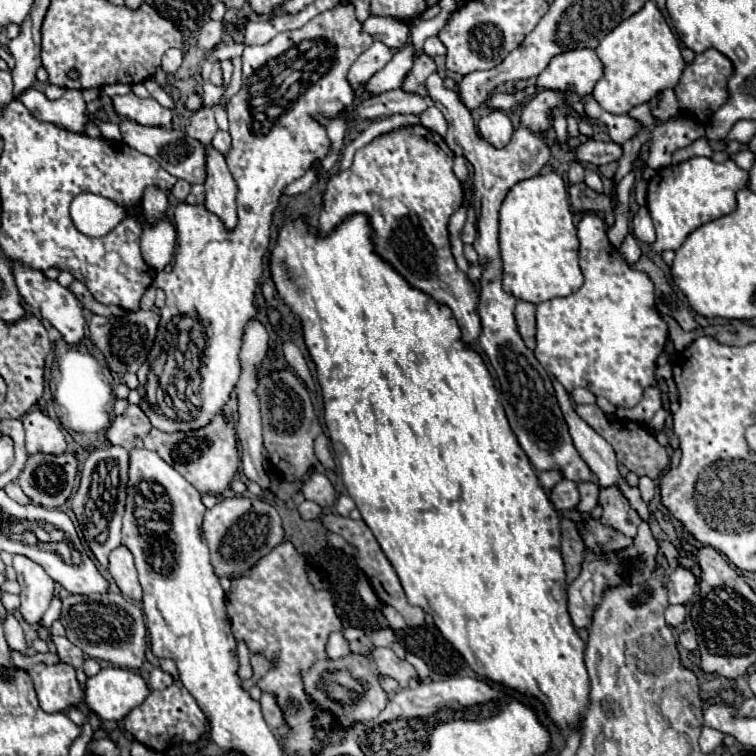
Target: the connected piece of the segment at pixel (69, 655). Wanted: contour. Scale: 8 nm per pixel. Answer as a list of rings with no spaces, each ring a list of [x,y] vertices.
[[[50,633],[51,639],[54,642],[59,659],[75,668],[77,671],[77,679],[81,690],[85,692],[85,684],[87,676],[83,671],[84,654],[82,650],[66,639],[66,637],[57,637]]]

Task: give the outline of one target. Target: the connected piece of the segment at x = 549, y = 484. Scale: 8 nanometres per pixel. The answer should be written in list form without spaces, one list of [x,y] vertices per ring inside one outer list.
[[[542,471],[540,473],[540,485],[546,491],[550,491],[558,481],[562,481],[562,473],[558,473],[558,471]]]

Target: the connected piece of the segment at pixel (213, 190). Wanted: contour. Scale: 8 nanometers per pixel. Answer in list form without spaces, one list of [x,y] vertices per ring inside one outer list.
[[[210,147],[208,153],[208,161],[206,161],[206,169],[208,169],[208,177],[206,177],[206,211],[214,213],[220,217],[220,221],[224,223],[224,227],[228,231],[232,231],[238,223],[236,217],[236,181],[232,177],[232,173],[226,167],[226,159],[222,153],[218,153],[214,147]]]

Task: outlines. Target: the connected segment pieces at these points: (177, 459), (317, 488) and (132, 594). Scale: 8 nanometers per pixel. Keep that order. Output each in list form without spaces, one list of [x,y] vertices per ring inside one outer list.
[[[218,415],[206,429],[198,429],[194,433],[164,433],[158,429],[152,429],[146,435],[144,447],[150,451],[156,451],[168,465],[172,465],[194,489],[200,493],[218,495],[224,493],[224,489],[234,479],[240,459],[236,451],[236,439],[234,439],[234,425],[226,415]]]
[[[312,473],[312,475],[302,483],[300,493],[302,493],[306,499],[318,503],[318,505],[324,507],[324,509],[332,507],[332,505],[334,505],[334,497],[336,497],[332,483],[330,483],[324,475],[320,475],[320,473]]]
[[[120,545],[110,553],[108,571],[126,597],[140,601],[142,589],[140,589],[140,583],[138,583],[136,567],[134,567],[134,555],[130,553],[130,549],[126,549],[126,545]]]

